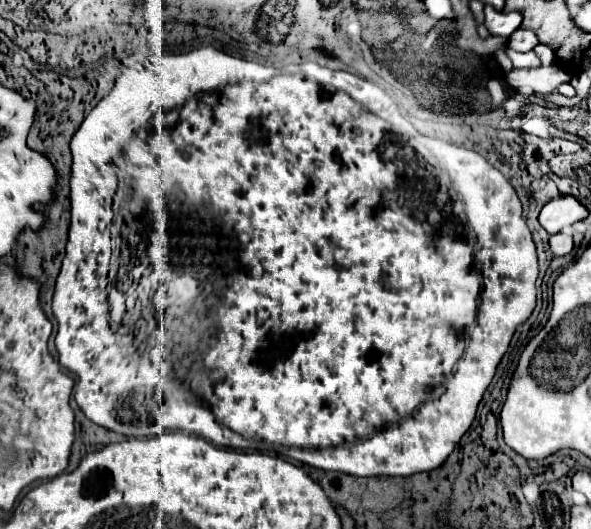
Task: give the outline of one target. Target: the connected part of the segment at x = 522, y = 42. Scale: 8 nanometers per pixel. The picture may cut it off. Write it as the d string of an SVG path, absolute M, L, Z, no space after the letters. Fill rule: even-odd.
M517 29L509 41L507 41L507 47L515 49L515 51L531 51L535 45L537 45L537 35L529 29Z

